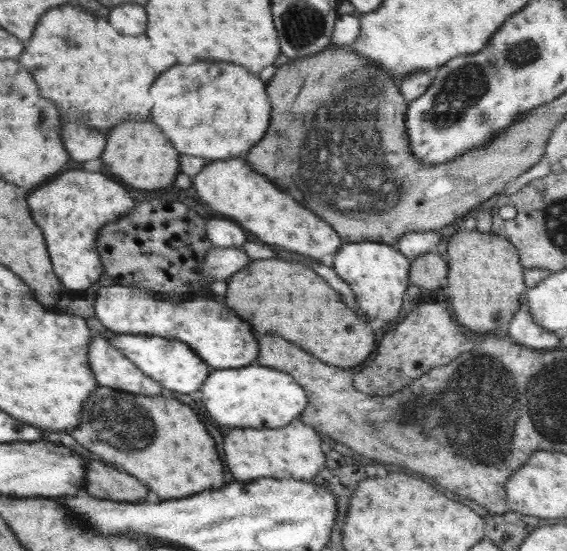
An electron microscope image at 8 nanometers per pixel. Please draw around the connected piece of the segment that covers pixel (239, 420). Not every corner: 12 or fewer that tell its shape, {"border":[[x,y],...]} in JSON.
{"border":[[253,362],[201,387],[225,426],[281,428],[309,404],[287,374]]}

